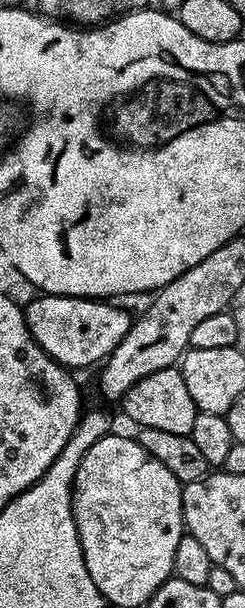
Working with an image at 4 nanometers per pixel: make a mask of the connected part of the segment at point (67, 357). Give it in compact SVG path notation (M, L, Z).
M46 293L36 295L29 305L24 309L24 318L28 324L28 330L32 332L32 337L48 355L50 355L58 364L64 366L69 371L84 369L87 365L93 367L99 366L126 339L126 331L130 331L134 317L128 314L126 310L119 309L119 304L113 303L108 299L93 299L91 297L63 297Z

